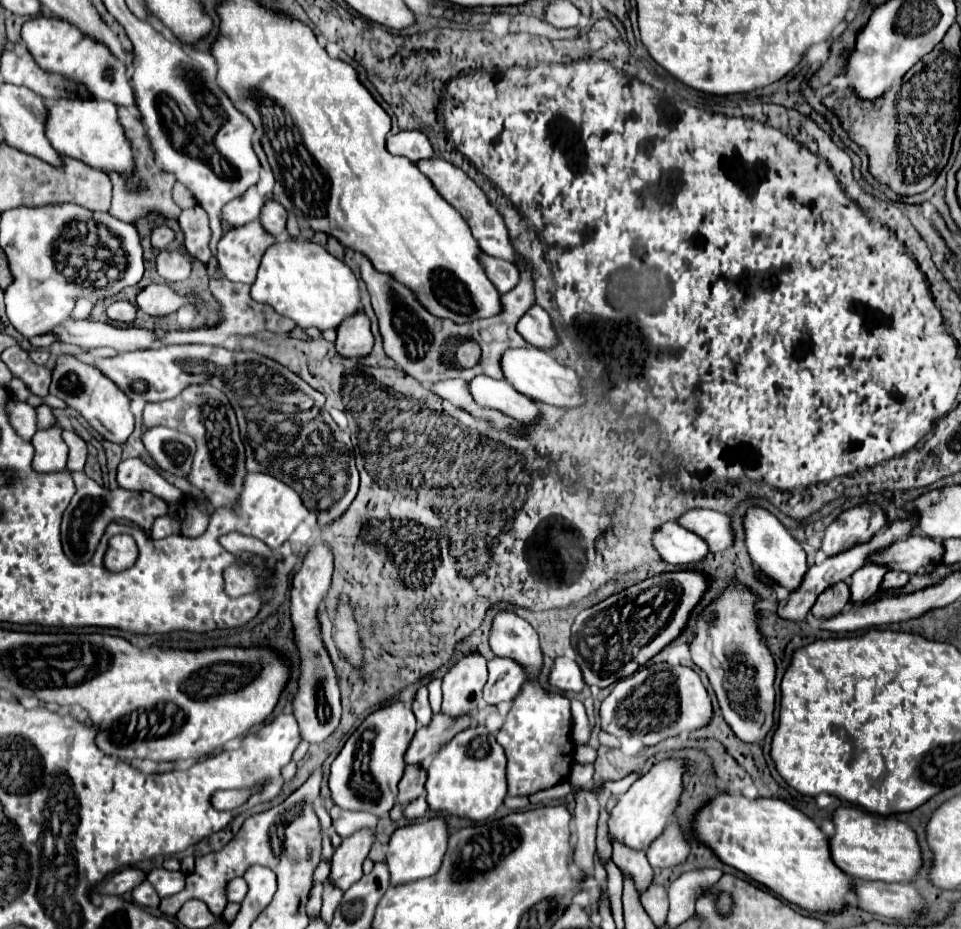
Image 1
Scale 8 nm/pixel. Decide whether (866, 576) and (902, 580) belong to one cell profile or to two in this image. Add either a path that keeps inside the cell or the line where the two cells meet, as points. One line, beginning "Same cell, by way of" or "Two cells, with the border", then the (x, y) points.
Two cells, with the border (879, 593), (880, 584), (882, 583), (882, 580), (884, 579), (886, 572), (889, 572), (889, 570)

